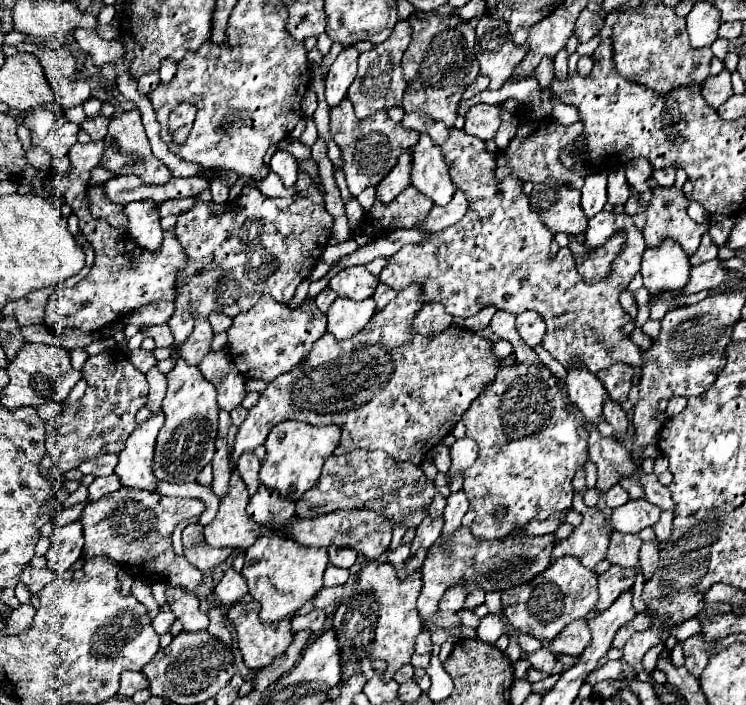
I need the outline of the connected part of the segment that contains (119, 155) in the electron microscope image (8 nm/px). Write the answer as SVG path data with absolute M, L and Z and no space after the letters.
M128 111L110 121L108 133L104 137L104 155L100 159L100 167L112 171L112 173L132 173L140 177L146 185L164 185L168 179L172 179L172 171L154 157L148 137L144 133L144 125L140 121L140 111Z

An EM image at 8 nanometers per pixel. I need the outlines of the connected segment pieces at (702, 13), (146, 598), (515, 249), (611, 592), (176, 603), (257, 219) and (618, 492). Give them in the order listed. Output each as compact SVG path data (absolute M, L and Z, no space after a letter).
M698 1L686 17L692 47L710 47L718 39L720 11L706 1Z
M134 581L132 585L132 595L148 609L148 617L154 619L158 613L160 613L160 607L156 605L154 597L152 597L152 591L150 591L150 583L146 581Z
M406 113L402 123L406 129L414 129L418 133L428 133L432 137L432 143L442 149L444 161L448 165L450 177L466 193L468 199L468 211L466 215L452 227L428 235L422 243L418 245L404 245L396 255L392 255L390 263L384 267L380 273L380 281L388 285L394 291L406 289L410 283L420 283L422 285L422 299L426 303L438 301L448 309L450 315L454 317L472 317L480 309L494 305L500 311L508 313L522 313L526 309L532 309L542 315L546 323L546 335L542 339L542 347L556 359L560 361L566 369L574 363L582 363L588 367L590 373L598 373L600 369L608 369L614 363L626 363L632 367L642 367L644 365L644 351L628 337L622 333L622 327L630 321L630 315L620 307L618 303L618 293L628 287L630 279L640 271L640 259L646 249L642 231L634 225L632 217L626 213L612 213L612 211L600 211L594 217L588 219L588 229L586 229L586 239L584 239L584 249L594 251L600 245L604 245L610 237L616 233L622 233L626 237L624 247L616 255L616 259L610 265L610 273L600 279L600 283L586 283L582 275L578 273L576 259L570 249L560 249L556 257L550 257L550 241L552 235L548 229L540 223L538 215L530 209L528 197L522 193L522 183L518 177L506 177L504 181L496 181L494 171L496 171L496 161L494 155L484 151L484 141L452 127L444 127L442 123L434 121L432 117L424 113Z
M612 565L608 571L604 571L598 577L598 591L600 591L600 599L596 603L596 609L604 611L608 609L618 595L624 589L630 589L634 585L634 579L638 575L638 567L620 567L620 565Z
M168 587L166 595L170 595L168 605L170 605L172 613L176 615L176 619L182 623L184 631L188 631L188 633L206 631L208 617L204 613L200 613L198 597L194 593L188 593L188 591L176 589L176 587Z
M298 167L298 187L300 191L292 195L290 199L272 199L272 197L262 195L254 187L244 187L240 197L226 205L226 211L222 217L212 217L208 203L198 199L194 207L178 219L174 233L180 245L184 247L184 251L188 253L188 267L178 277L178 283L176 283L178 297L174 301L176 311L172 319L168 321L168 327L174 333L174 343L170 347L172 359L178 357L184 341L188 339L194 325L192 323L194 317L208 317L212 311L224 313L228 317L236 317L238 313L248 311L264 293L272 295L278 303L288 303L298 283L310 277L312 265L320 261L322 251L328 243L328 237L332 235L334 219L324 207L322 191L316 187L314 179L300 167Z
M614 485L608 493L606 493L606 505L608 507L620 507L620 505L626 505L630 501L630 497L628 497L628 493L620 487L620 485Z

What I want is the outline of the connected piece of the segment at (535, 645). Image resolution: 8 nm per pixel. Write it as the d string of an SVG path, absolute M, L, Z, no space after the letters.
M516 629L516 641L518 641L518 645L520 645L520 649L524 653L534 653L534 651L538 651L542 647L540 639L536 639L536 637L528 635L528 633L522 633L518 629Z

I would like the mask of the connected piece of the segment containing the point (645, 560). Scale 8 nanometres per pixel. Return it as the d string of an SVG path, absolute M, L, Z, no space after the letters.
M644 543L640 549L640 567L642 567L642 575L648 581L656 567L658 567L658 553L660 553L660 543Z

